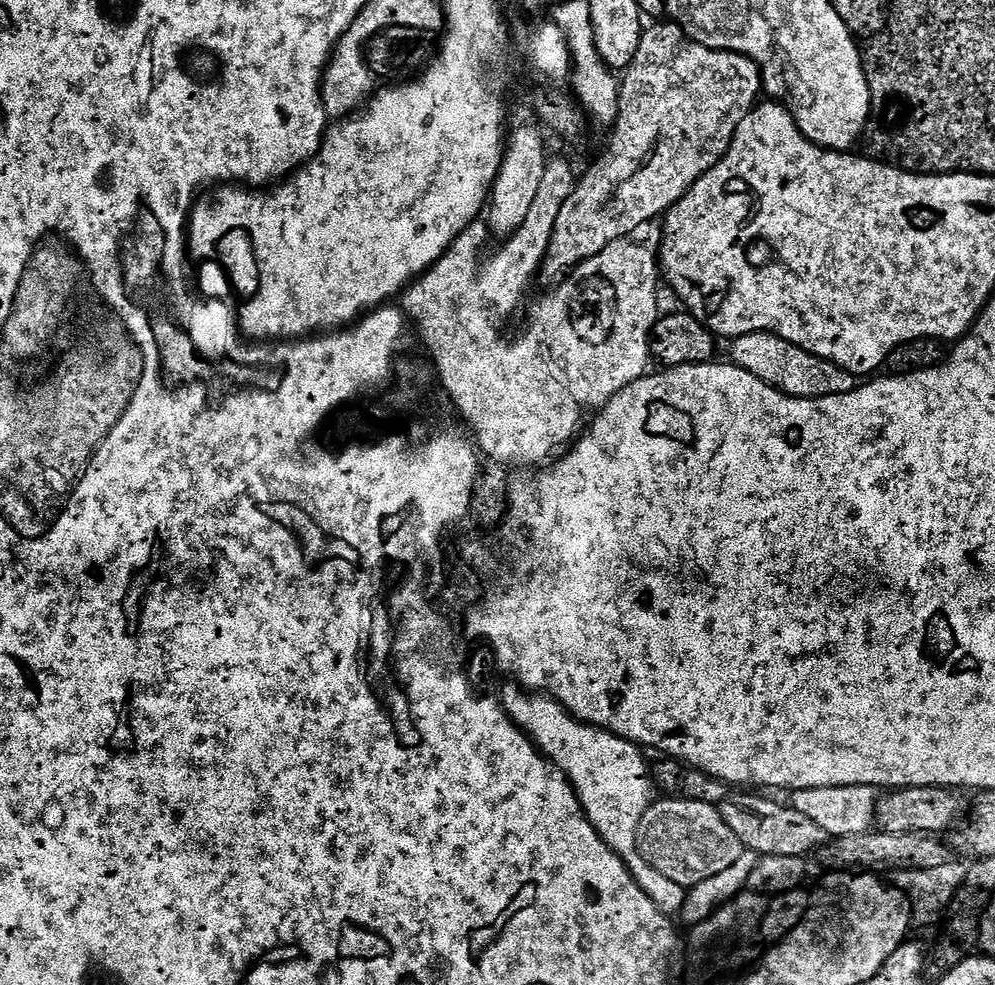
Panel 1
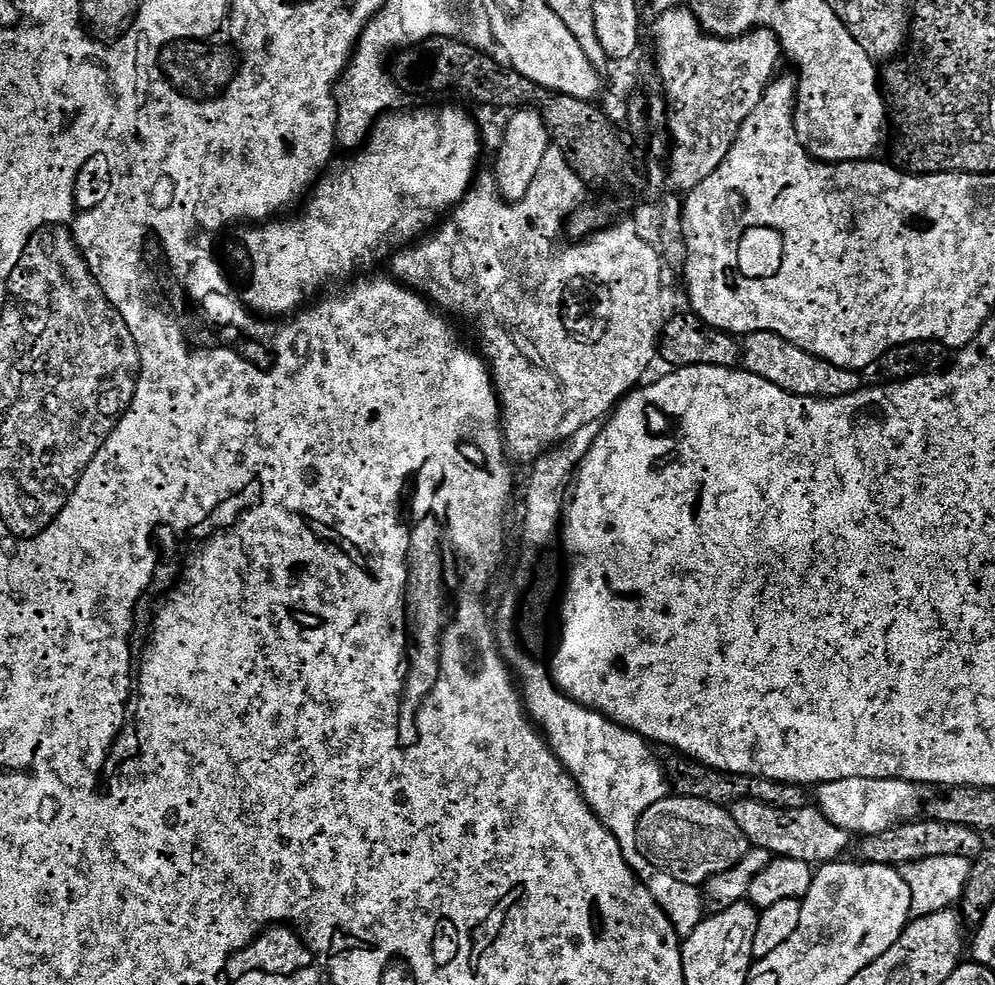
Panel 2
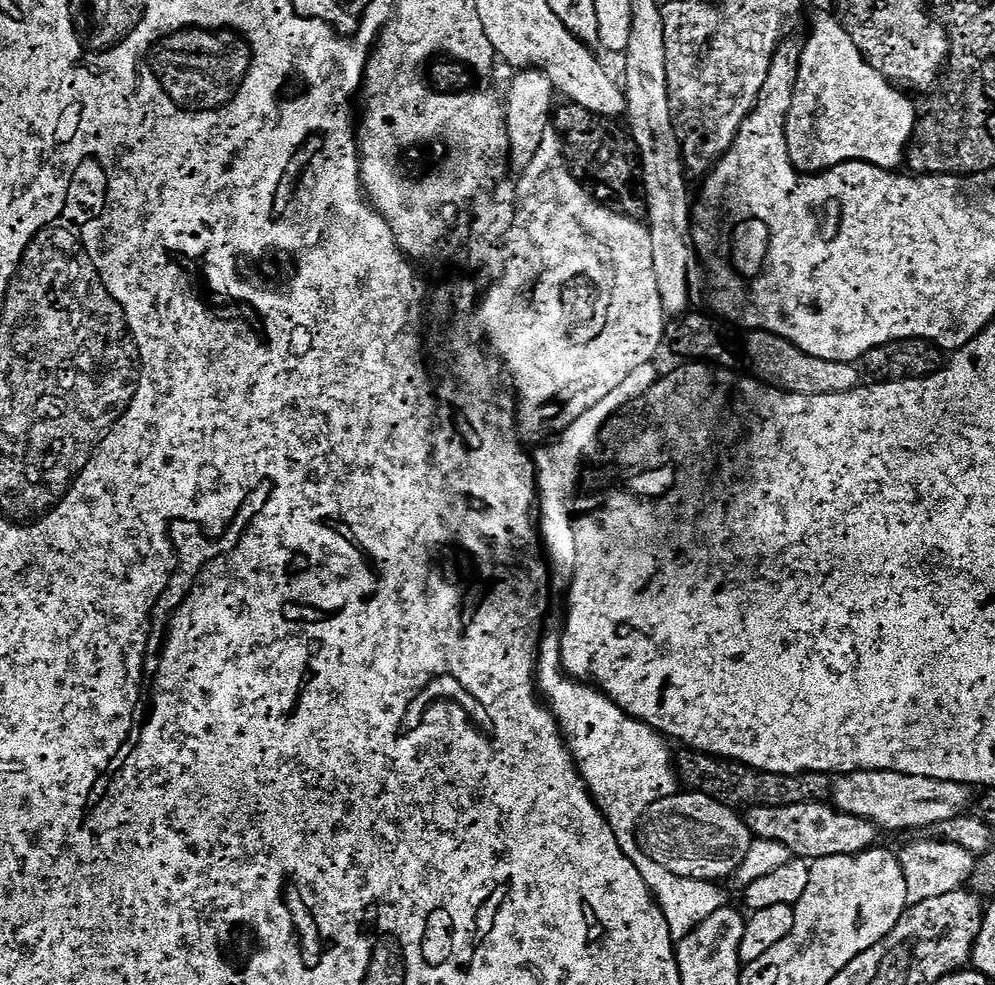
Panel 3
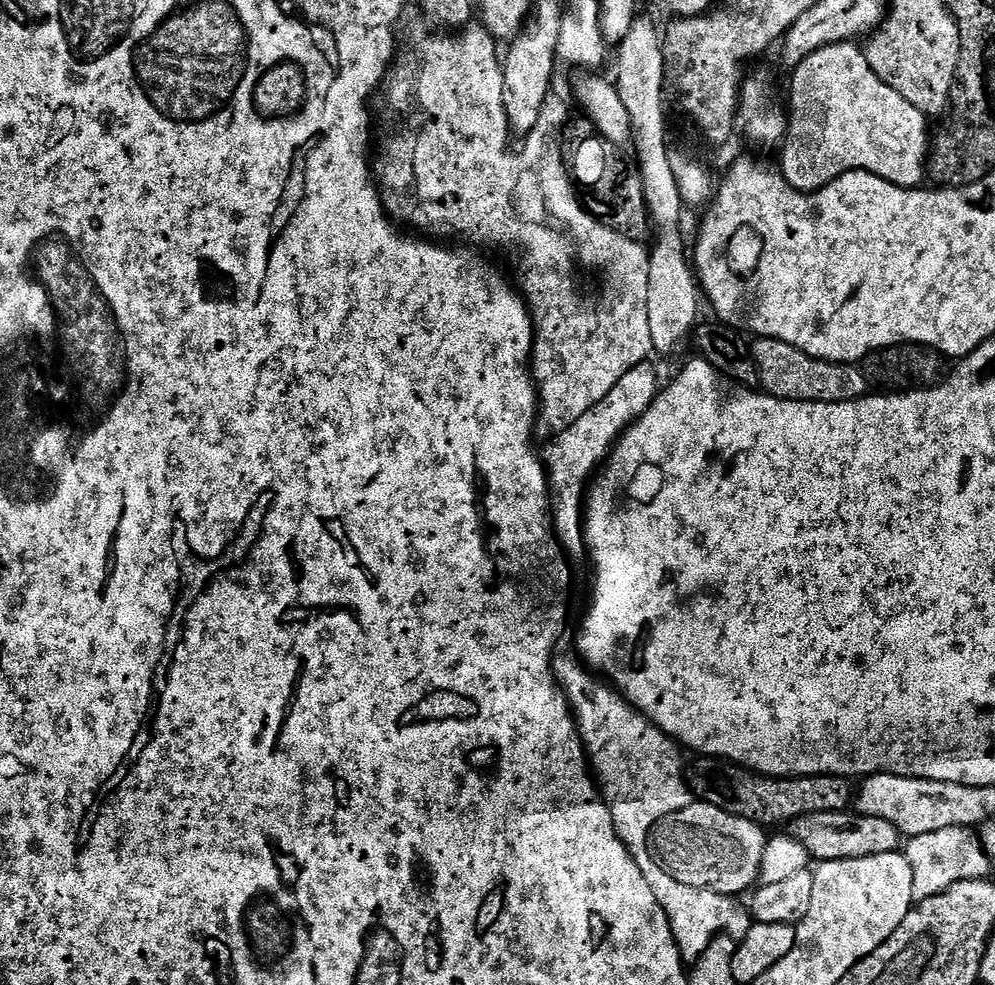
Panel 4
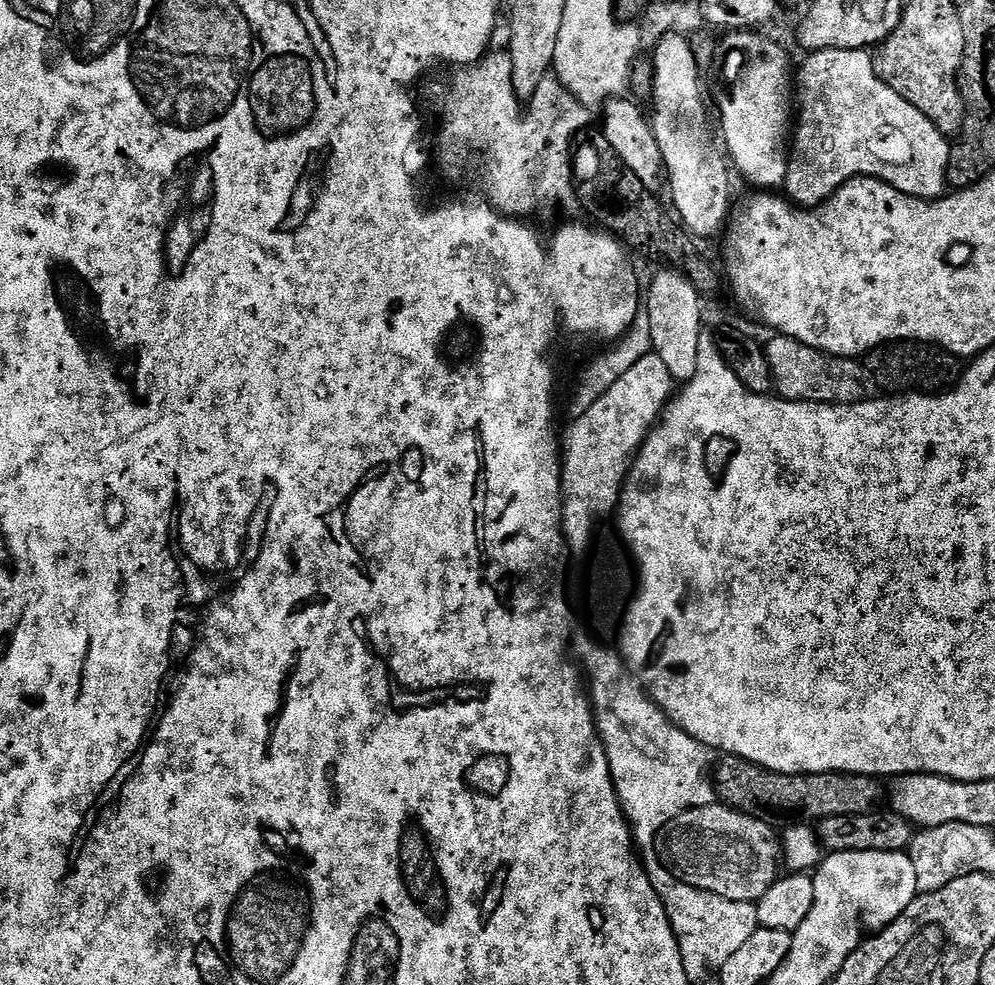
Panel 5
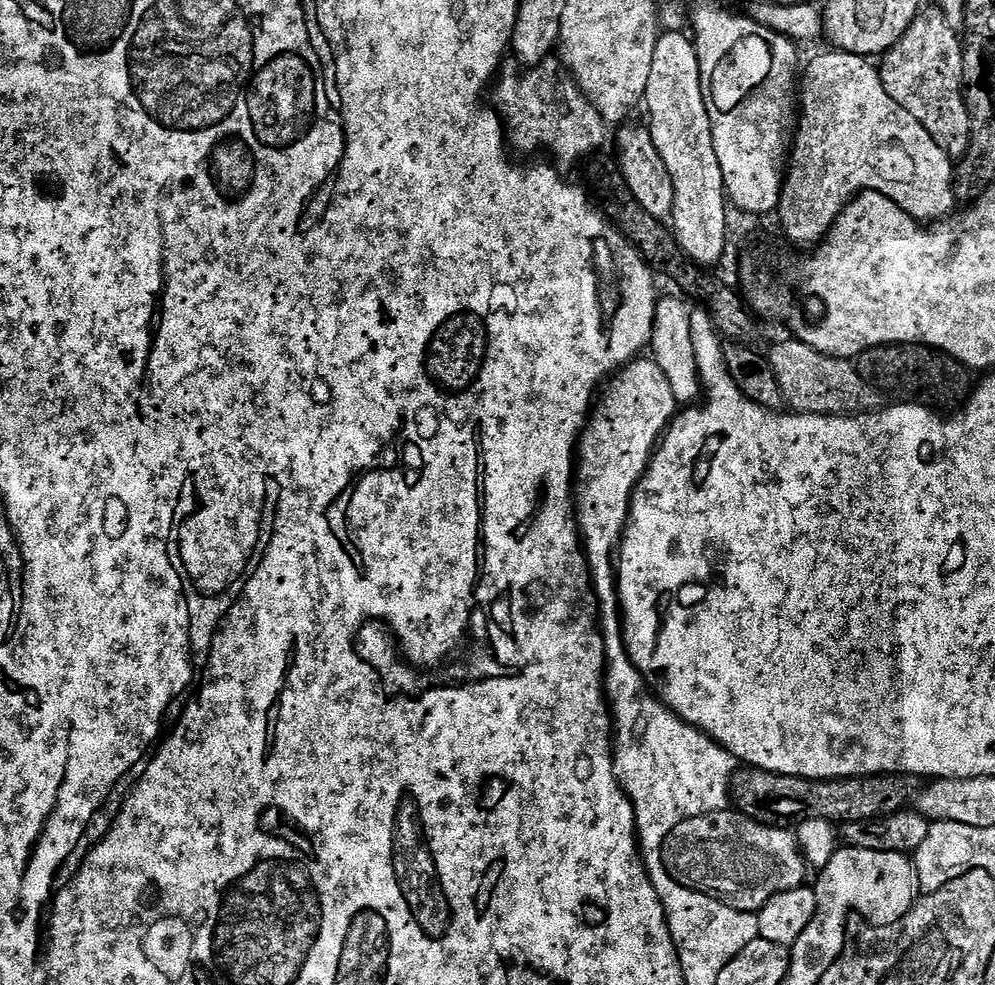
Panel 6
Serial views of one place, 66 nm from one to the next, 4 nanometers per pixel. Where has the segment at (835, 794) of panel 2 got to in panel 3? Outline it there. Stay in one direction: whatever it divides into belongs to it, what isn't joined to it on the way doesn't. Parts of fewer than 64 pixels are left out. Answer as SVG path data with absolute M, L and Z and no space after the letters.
M852 772L837 779L836 811L846 816L857 816L888 832L912 832L915 828L932 828L935 824L947 825L969 811L972 796L969 785L942 782L930 778L907 776L897 772Z

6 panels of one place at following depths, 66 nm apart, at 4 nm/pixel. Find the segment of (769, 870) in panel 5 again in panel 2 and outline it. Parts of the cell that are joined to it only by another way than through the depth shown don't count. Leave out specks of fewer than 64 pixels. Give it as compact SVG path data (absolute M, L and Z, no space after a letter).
M669 794L664 799L654 802L654 806L650 806L646 814L642 814L636 831L636 843L639 855L647 863L649 860L652 863L649 865L653 869L678 878L678 882L697 886L703 886L710 878L738 866L738 862L742 862L750 847L746 834L738 830L738 822L734 822L731 811L727 807L702 802L702 798L686 798L675 794Z

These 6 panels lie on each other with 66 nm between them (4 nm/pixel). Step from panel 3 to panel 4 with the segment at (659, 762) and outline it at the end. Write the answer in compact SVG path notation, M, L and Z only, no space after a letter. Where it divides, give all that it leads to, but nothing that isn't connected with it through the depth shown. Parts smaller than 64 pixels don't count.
M573 654L573 656L560 656L557 655L552 661L552 670L557 676L557 680L560 683L560 689L566 694L569 704L572 706L572 714L576 718L576 728L580 731L580 738L584 742L584 750L588 754L588 759L590 761L591 767L594 769L595 779L598 781L598 787L603 795L604 802L607 804L608 809L612 812L612 821L614 826L618 830L618 834L622 838L622 842L630 850L630 854L634 858L634 862L638 862L638 870L642 870L642 874L646 874L646 882L650 882L650 890L654 890L654 898L658 898L658 906L662 906L662 910L666 914L666 918L670 922L670 930L674 934L676 939L676 945L680 947L680 959L685 962L695 962L700 959L700 955L707 950L710 946L710 942L715 936L721 934L731 933L733 930L732 923L735 922L736 916L732 911L736 908L737 901L731 896L723 896L717 892L711 892L705 888L695 888L694 886L686 886L685 884L680 884L674 878L670 878L670 874L661 872L659 864L656 862L655 856L652 854L650 847L650 837L652 834L652 828L657 824L662 818L666 818L670 814L674 814L678 810L682 810L686 806L690 806L694 803L694 793L690 787L689 777L686 775L686 768L684 772L684 760L680 757L680 752L682 753L681 745L677 744L672 737L666 735L661 728L656 724L653 724L648 717L643 716L636 708L632 707L619 692L616 691L615 687L607 679L601 678L597 673L589 670L582 663L581 657L579 655Z

